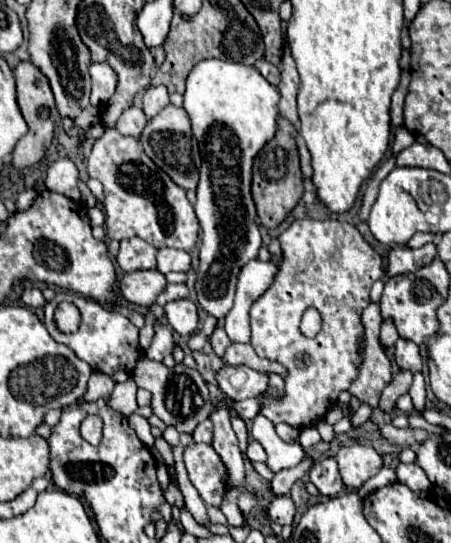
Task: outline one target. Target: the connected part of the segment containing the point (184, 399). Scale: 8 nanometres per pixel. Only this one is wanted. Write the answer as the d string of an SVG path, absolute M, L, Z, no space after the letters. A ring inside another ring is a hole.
M141 357L137 361L137 367L133 371L133 381L137 383L137 387L143 387L147 391L151 391L153 401L151 401L151 409L153 413L165 421L165 425L175 427L179 433L189 433L193 435L195 427L209 419L211 413L215 411L215 403L209 395L207 383L203 381L203 377L199 375L197 369L185 367L185 365L175 365L173 369L167 369L163 363L151 361L147 357Z

